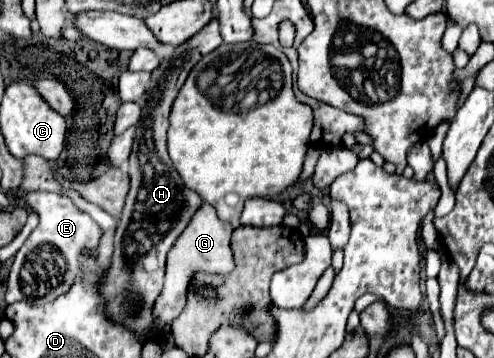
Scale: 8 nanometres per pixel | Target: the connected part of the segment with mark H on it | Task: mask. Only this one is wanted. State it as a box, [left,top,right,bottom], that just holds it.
[100,16,222,342]

